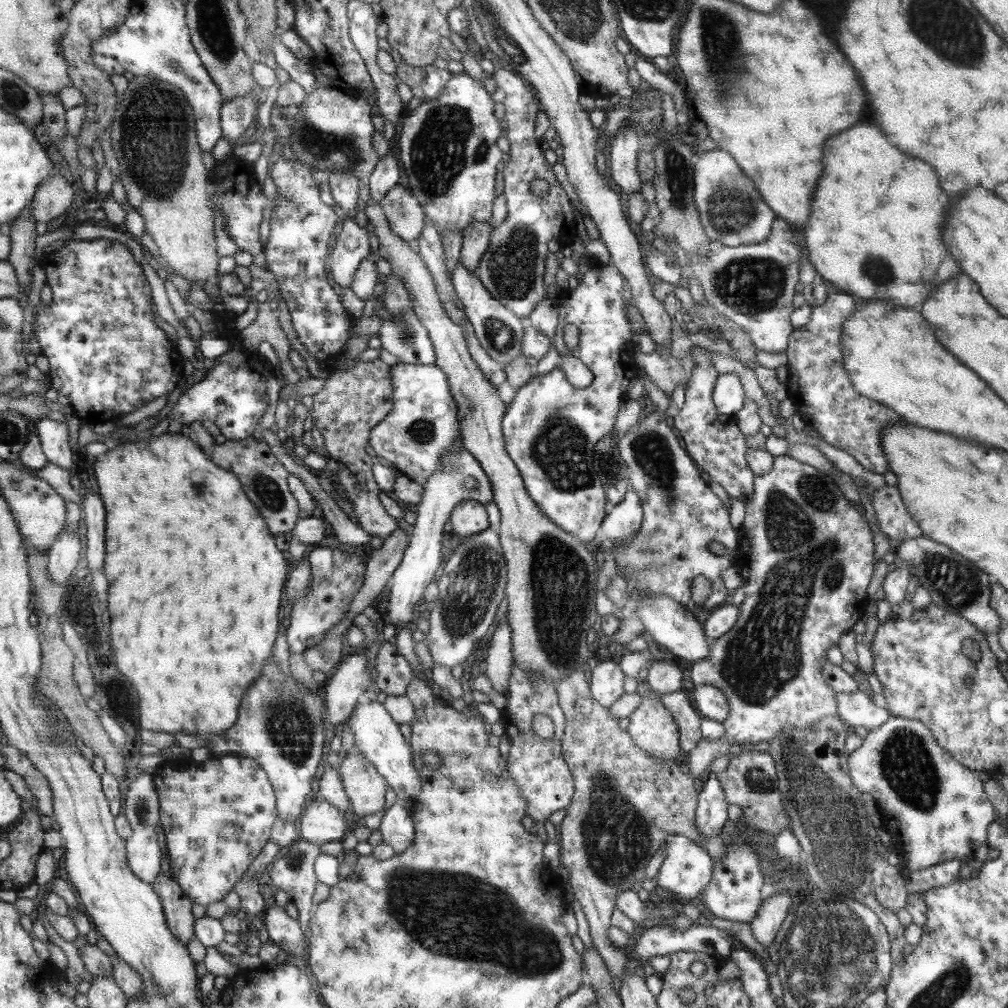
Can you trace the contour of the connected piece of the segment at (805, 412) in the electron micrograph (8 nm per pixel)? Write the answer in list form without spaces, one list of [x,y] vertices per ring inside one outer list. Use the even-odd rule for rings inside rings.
[[[829,294],[824,304],[812,307],[810,322],[796,328],[785,350],[790,378],[787,398],[797,408],[797,420],[814,427],[822,440],[846,450],[866,470],[883,475],[891,470],[890,460],[883,449],[883,431],[886,426],[904,426],[905,420],[888,406],[866,398],[854,387],[846,368],[843,354],[843,325],[856,310],[854,297],[848,294]]]

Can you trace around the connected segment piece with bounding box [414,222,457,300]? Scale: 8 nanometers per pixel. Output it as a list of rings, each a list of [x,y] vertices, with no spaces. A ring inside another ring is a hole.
[[[432,222],[426,224],[425,230],[417,239],[414,247],[418,254],[422,256],[423,262],[427,264],[432,276],[434,276],[439,294],[447,294],[448,296],[452,296],[453,300],[457,299],[453,282],[451,282],[449,274],[447,274],[441,234]]]

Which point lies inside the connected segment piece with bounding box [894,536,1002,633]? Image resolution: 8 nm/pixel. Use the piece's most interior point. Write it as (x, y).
(963, 589)

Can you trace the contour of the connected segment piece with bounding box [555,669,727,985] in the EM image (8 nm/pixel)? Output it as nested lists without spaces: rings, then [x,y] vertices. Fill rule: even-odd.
[[[580,669],[564,678],[564,680],[555,683],[558,692],[559,706],[561,707],[563,714],[567,716],[566,733],[562,736],[561,741],[562,755],[575,780],[574,800],[565,808],[566,815],[557,827],[559,838],[558,844],[562,849],[560,852],[561,866],[566,867],[568,874],[570,874],[569,883],[572,886],[576,900],[578,900],[580,906],[582,906],[582,910],[586,915],[586,920],[588,920],[593,946],[604,959],[607,969],[611,972],[612,978],[614,978],[618,985],[620,982],[624,981],[624,977],[626,977],[624,970],[629,955],[628,951],[616,947],[610,938],[611,916],[615,912],[616,906],[618,906],[620,893],[624,892],[624,890],[632,889],[632,886],[636,884],[636,882],[643,882],[647,877],[647,866],[650,865],[651,859],[654,858],[658,851],[664,846],[664,842],[666,842],[667,838],[672,836],[674,833],[681,834],[686,838],[695,839],[696,844],[702,849],[705,849],[708,852],[708,855],[710,855],[713,860],[716,860],[716,862],[723,860],[723,856],[725,856],[727,850],[726,846],[723,845],[724,842],[720,836],[706,839],[704,835],[700,835],[700,831],[698,831],[698,827],[696,827],[696,822],[698,821],[696,800],[699,800],[699,797],[698,794],[696,794],[694,780],[692,780],[688,774],[680,772],[680,768],[678,768],[678,764],[676,764],[675,760],[657,760],[656,758],[649,756],[644,750],[636,747],[635,740],[632,739],[630,732],[620,728],[619,719],[615,718],[608,708],[602,707],[601,704],[596,701],[595,694],[592,694],[591,678],[592,674],[585,674],[582,669]]]

